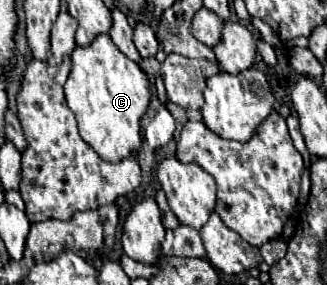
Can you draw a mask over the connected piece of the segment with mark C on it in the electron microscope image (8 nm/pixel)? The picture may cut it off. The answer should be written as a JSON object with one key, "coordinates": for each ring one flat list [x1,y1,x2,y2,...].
{"coordinates":[[97,35,87,47,75,47,71,73,65,83,65,97,69,109,77,117,79,135,105,161,117,163,141,147,139,121,151,99,149,79,135,61,115,47,109,35]]}

